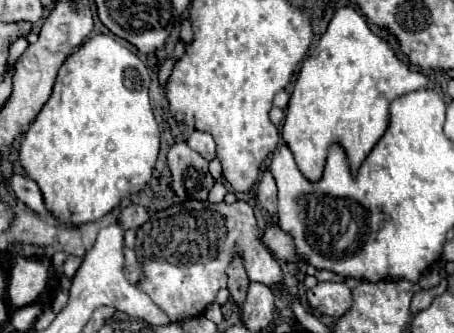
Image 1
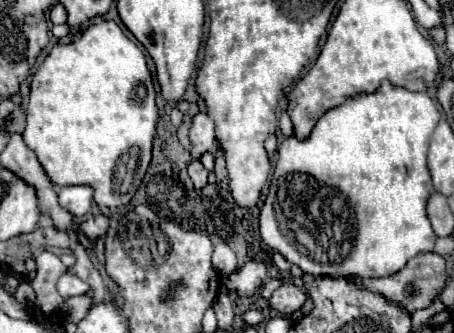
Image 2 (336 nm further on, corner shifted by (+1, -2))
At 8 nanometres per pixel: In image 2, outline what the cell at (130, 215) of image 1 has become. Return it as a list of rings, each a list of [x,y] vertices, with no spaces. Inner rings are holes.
[[[96,214],[96,216],[90,216],[86,222],[80,224],[80,232],[86,234],[90,240],[96,240],[96,238],[106,236],[108,224],[110,224],[110,218],[108,216]]]

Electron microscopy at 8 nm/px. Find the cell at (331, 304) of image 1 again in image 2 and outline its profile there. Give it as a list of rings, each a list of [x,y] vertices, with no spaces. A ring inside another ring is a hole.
[[[282,284],[270,298],[270,306],[278,312],[282,312],[284,316],[292,316],[296,310],[300,310],[306,302],[306,294],[294,286],[294,284]]]

